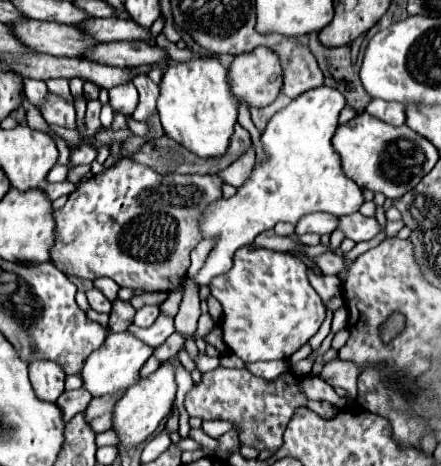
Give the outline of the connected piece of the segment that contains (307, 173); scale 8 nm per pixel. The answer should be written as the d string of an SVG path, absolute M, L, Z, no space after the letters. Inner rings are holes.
M319 86L291 100L291 104L287 104L269 120L265 134L261 136L269 160L255 164L249 182L239 188L233 198L221 198L211 204L201 218L203 236L217 236L219 240L195 278L199 286L205 286L215 276L229 272L235 250L251 244L257 234L271 230L277 222L297 224L299 218L313 212L347 216L361 208L365 202L363 190L343 174L339 156L331 146L331 138L339 126L337 120L343 106L345 98L339 90Z

